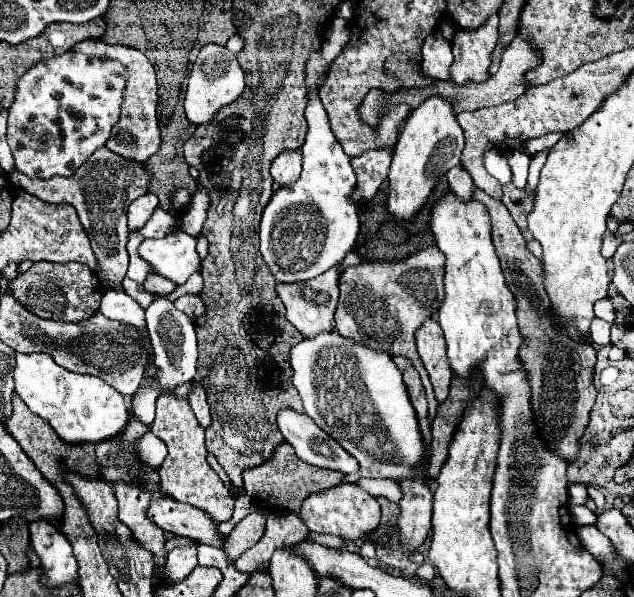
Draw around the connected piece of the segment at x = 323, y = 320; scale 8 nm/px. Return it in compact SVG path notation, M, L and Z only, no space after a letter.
M350 251L340 265L334 269L328 269L314 281L304 281L304 283L292 283L292 285L282 285L278 283L278 295L286 305L286 319L304 335L304 337L314 337L316 333L324 331L334 331L334 313L338 305L338 283L340 283L340 273L352 265L360 265L362 259L354 251Z

